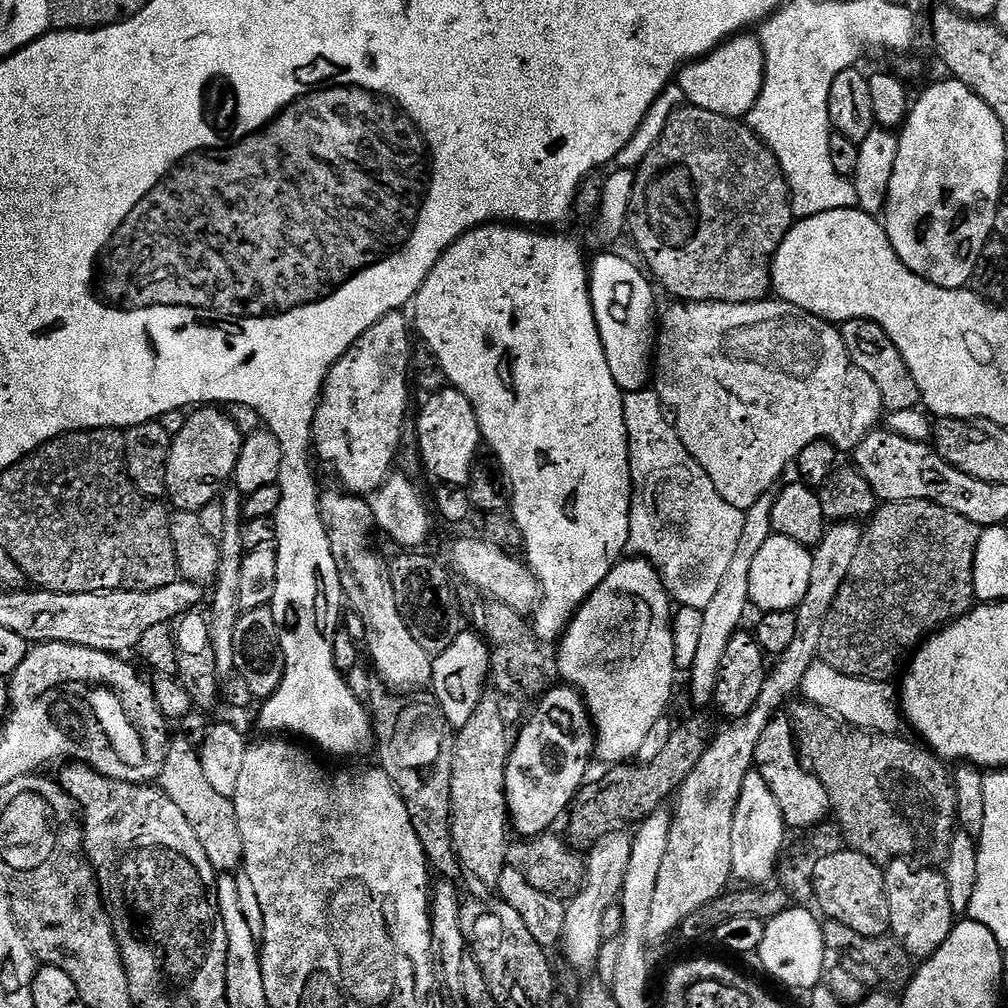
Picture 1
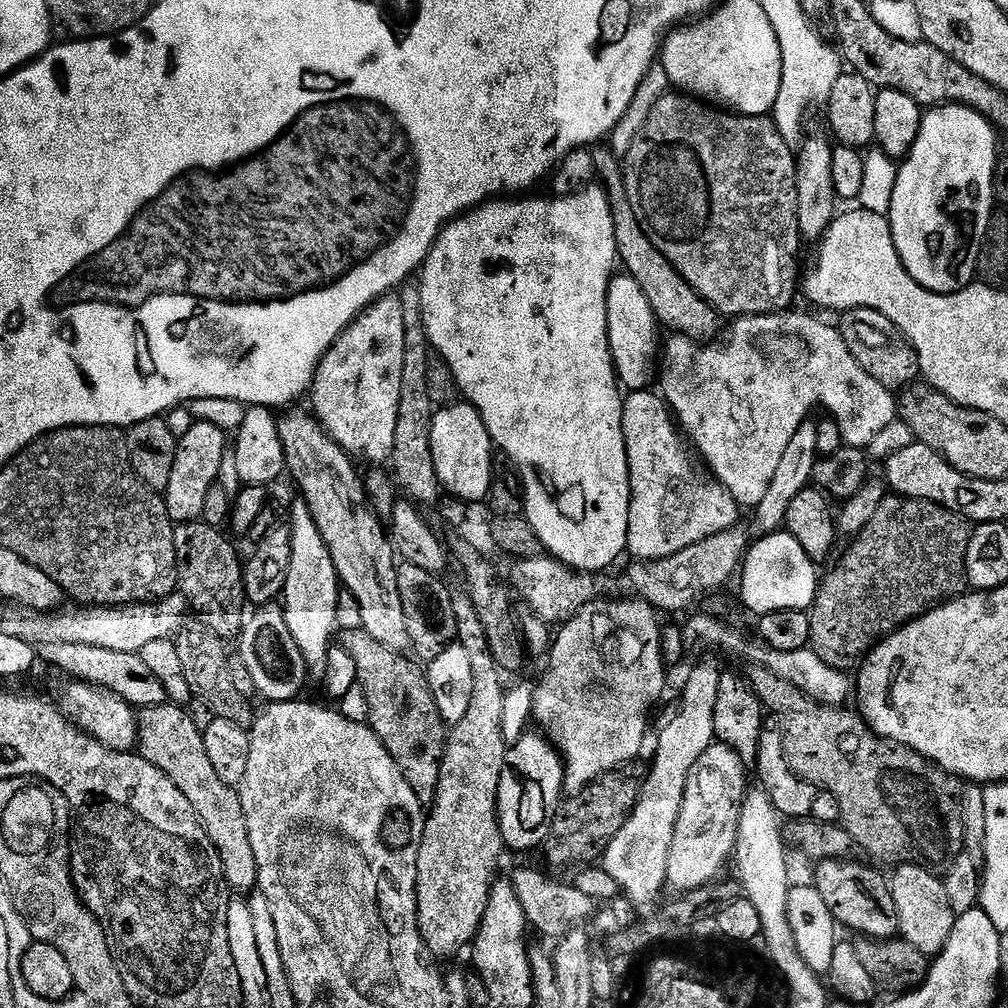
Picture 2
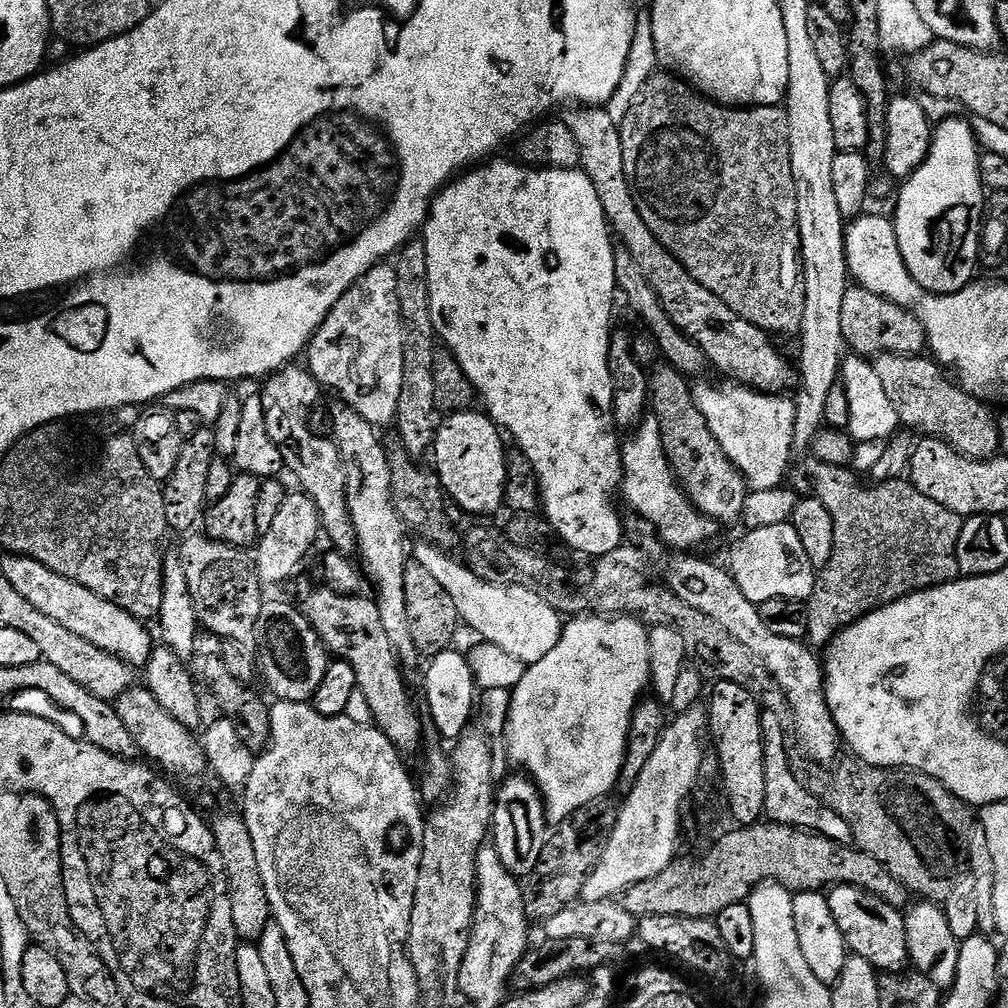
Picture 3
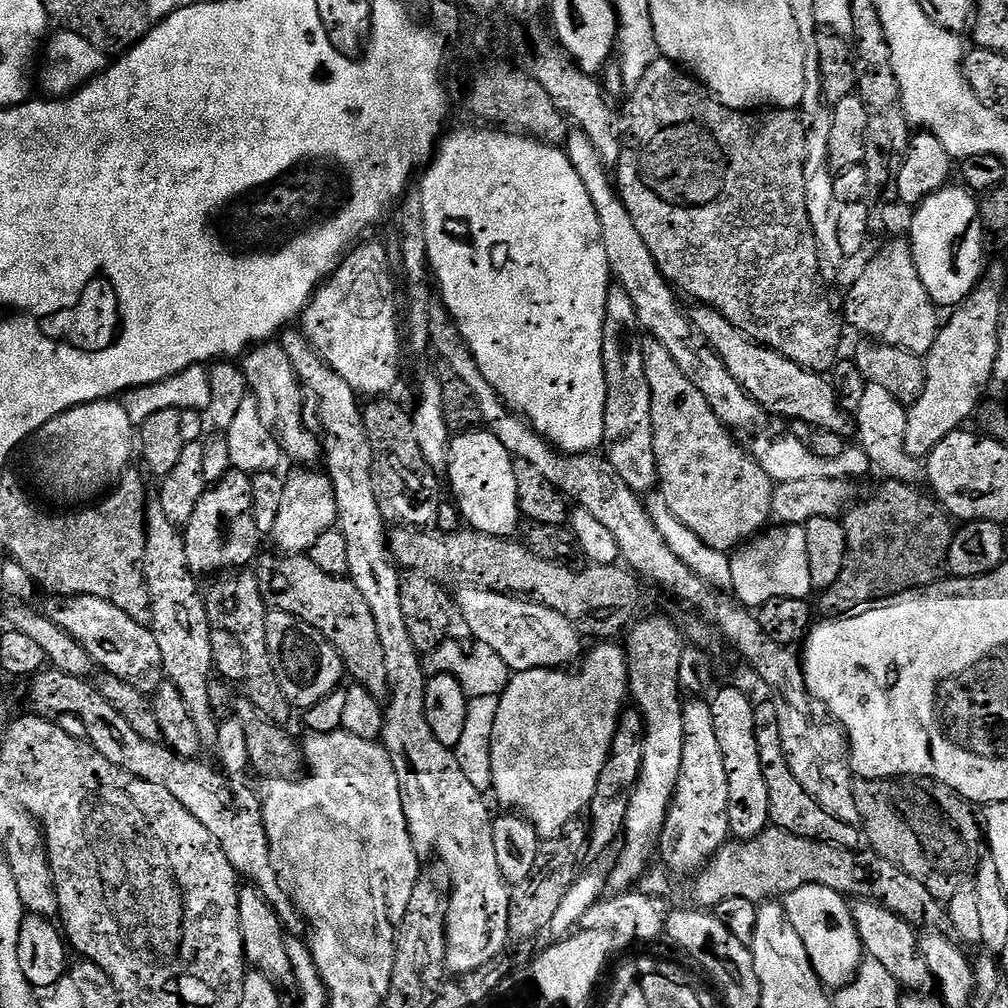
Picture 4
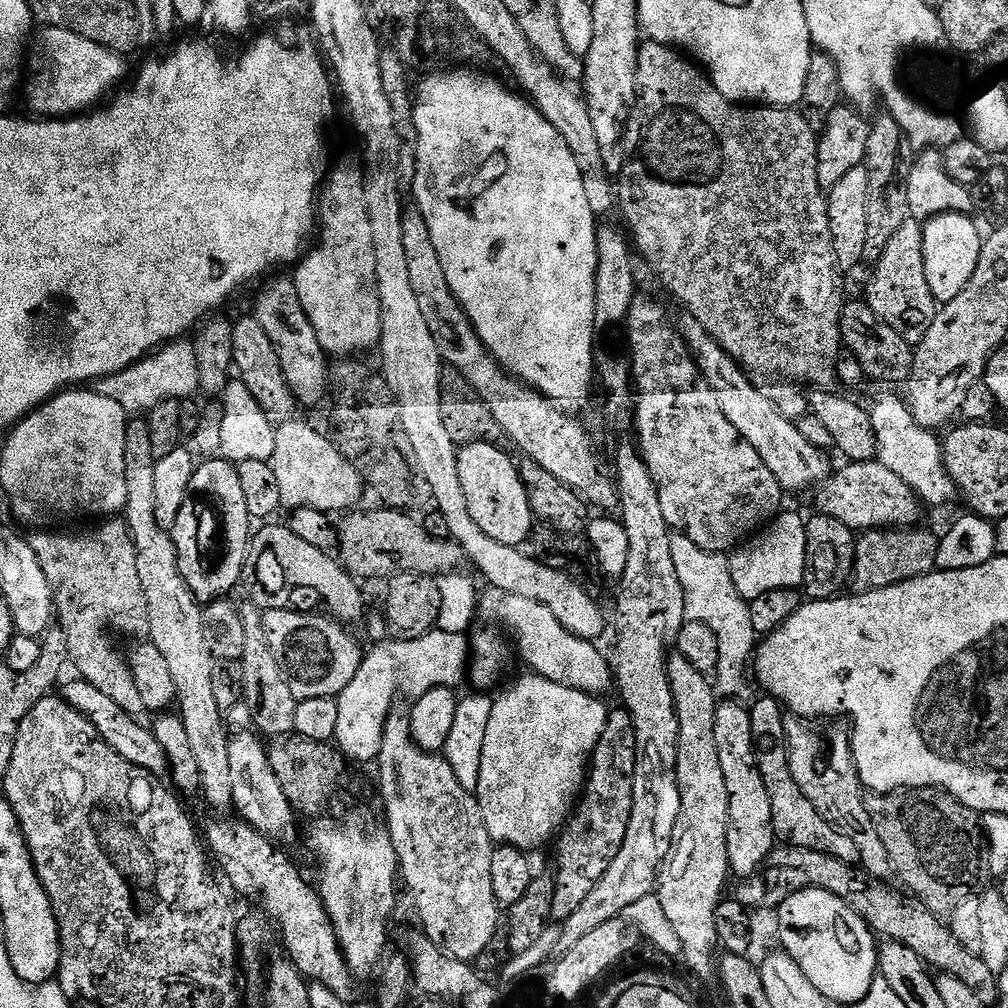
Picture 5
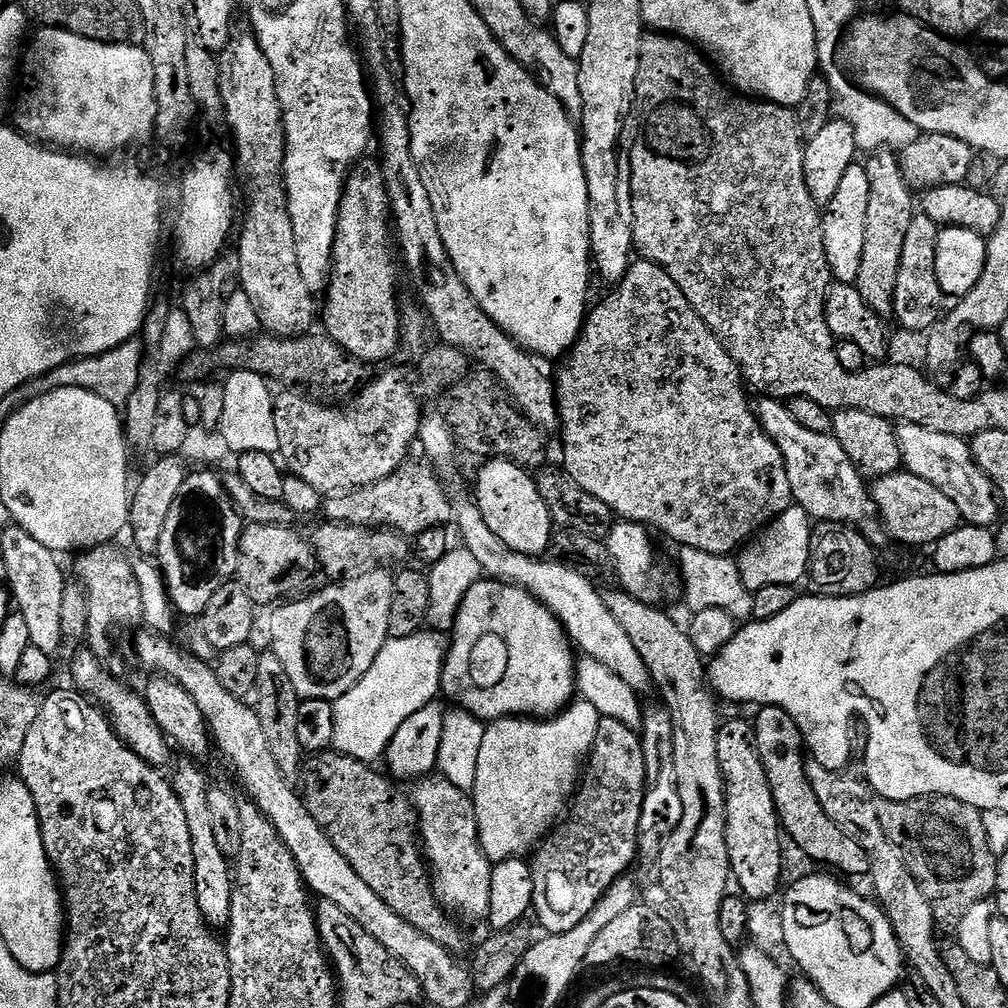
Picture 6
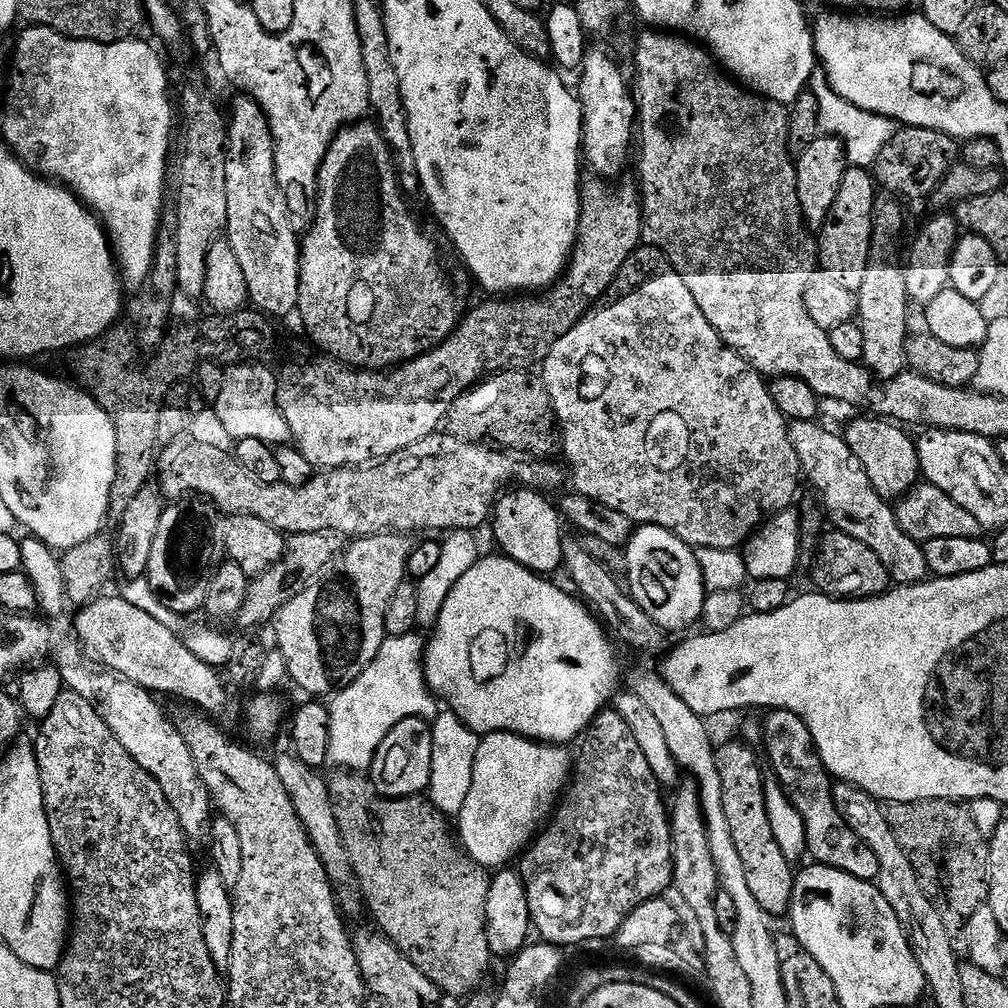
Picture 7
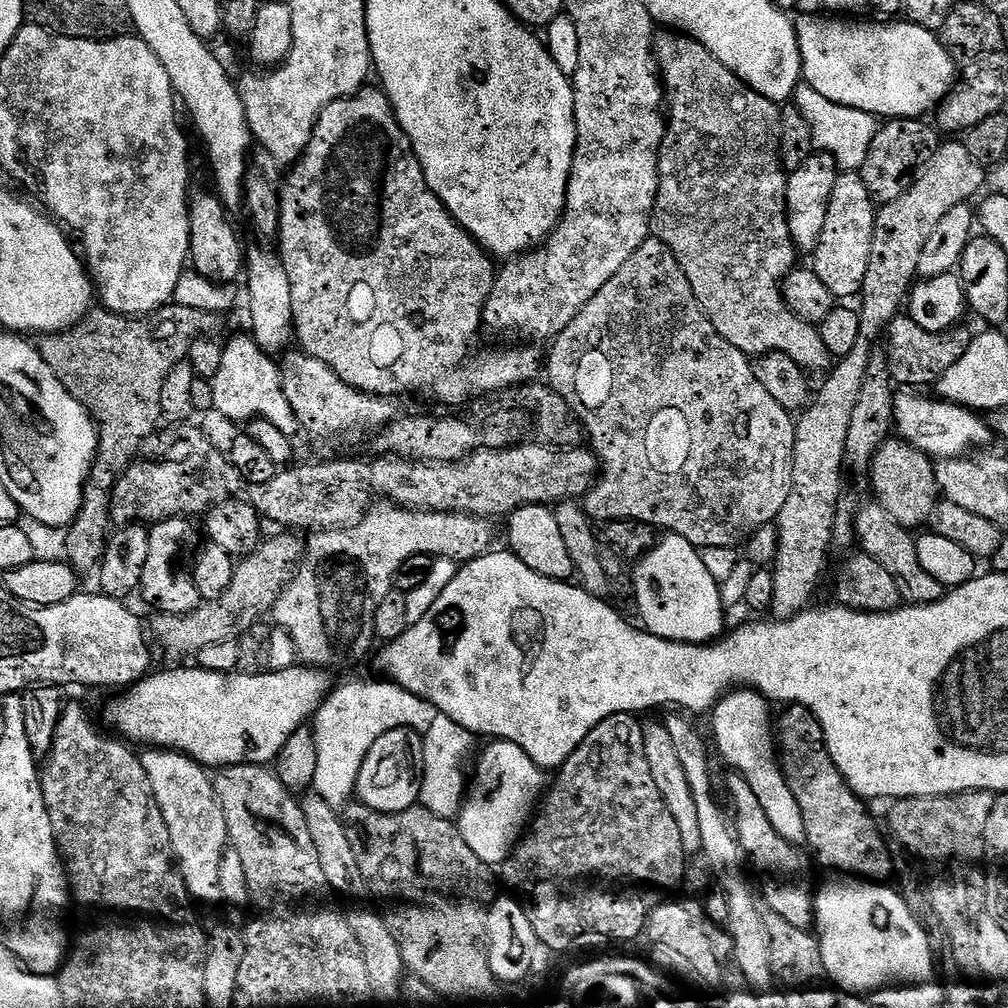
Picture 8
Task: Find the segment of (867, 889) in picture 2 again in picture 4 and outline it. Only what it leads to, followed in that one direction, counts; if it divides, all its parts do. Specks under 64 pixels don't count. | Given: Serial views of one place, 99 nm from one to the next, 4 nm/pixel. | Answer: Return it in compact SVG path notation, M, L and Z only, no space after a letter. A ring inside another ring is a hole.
M856 900L851 905L852 920L860 935L860 945L875 963L882 965L900 985L912 994L928 994L936 988L936 979L926 966L926 958L920 952L917 929L875 900Z

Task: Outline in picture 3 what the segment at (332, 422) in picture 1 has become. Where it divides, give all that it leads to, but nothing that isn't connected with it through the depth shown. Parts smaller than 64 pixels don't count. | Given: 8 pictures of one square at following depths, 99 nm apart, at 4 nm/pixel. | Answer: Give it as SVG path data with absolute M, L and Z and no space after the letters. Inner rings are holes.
M388 262L375 264L330 310L320 329L312 335L306 349L307 371L311 372L321 389L333 388L341 396L343 403L353 408L366 422L373 426L391 425L396 419L398 398L402 391L403 370L403 319L400 317L398 302L398 278L393 265Z

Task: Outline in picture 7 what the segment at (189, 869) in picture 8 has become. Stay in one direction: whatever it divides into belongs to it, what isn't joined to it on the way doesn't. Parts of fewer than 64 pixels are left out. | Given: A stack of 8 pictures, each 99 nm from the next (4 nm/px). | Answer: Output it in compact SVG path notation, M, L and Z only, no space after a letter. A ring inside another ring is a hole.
M75 641L58 644L54 656L55 652L54 663L62 674L65 687L80 698L86 698L126 752L152 775L158 786L162 786L162 794L166 794L174 814L178 814L185 837L193 845L204 844L209 839L209 827L214 819L214 801L198 774L190 748L186 746L175 723L169 716L167 718L156 702L157 697L116 673L94 667Z

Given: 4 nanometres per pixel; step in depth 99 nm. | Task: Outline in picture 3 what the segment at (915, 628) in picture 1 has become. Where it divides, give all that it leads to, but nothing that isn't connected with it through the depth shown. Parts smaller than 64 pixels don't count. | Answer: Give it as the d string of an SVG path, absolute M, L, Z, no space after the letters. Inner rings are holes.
M813 458L808 462L808 476L816 487L815 499L820 500L826 510L830 510L830 518L834 522L834 554L830 554L830 562L819 569L814 590L806 601L806 640L813 649L820 650L833 643L837 634L868 615L870 609L885 608L887 604L919 588L950 584L961 575L956 565L956 551L964 520L954 514L954 510L946 510L946 506L934 502L934 498L926 498L926 494L922 494L904 478L873 483L872 488L863 488L847 467L823 464Z

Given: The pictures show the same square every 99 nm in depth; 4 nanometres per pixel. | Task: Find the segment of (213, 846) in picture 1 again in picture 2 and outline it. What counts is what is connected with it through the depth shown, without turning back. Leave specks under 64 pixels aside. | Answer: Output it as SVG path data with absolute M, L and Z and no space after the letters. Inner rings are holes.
M171 702L141 709L137 715L139 755L158 766L166 778L186 794L186 802L196 811L200 825L218 854L225 885L236 894L251 893L257 887L258 866L254 862L254 846L250 846L250 830L246 830L240 793L218 778L206 750L203 729L186 711L185 707Z

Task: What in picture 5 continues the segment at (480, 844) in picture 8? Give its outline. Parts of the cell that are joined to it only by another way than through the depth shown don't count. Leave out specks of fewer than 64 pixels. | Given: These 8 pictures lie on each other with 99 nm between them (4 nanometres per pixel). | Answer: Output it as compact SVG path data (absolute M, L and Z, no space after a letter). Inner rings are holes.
M529 675L495 701L478 785L493 840L521 850L542 847L565 827L586 787L590 757L604 737L610 715L599 695Z

